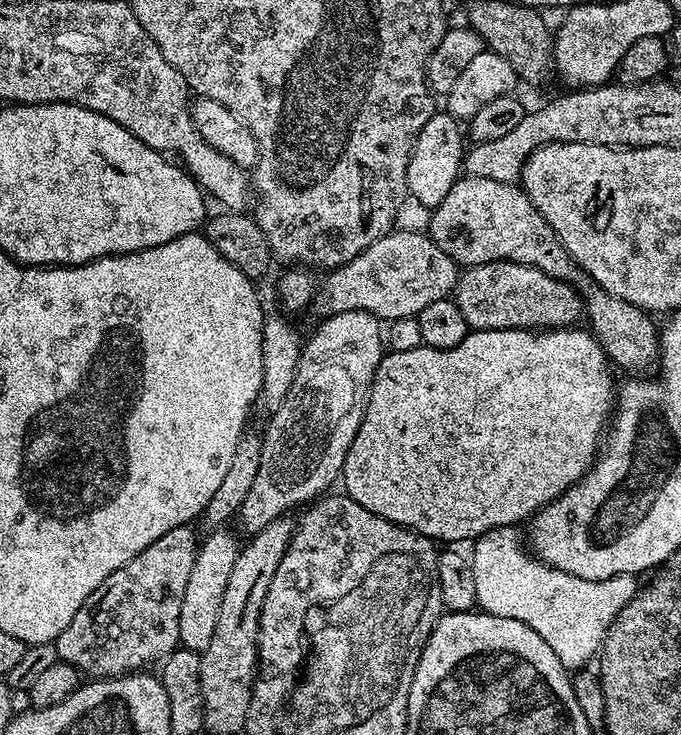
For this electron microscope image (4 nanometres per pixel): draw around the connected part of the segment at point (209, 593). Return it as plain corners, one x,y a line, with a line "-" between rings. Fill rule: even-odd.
212,530
208,537
199,541
196,550
196,561
190,570
190,582
184,587
182,598
182,614
178,614
178,630
180,644
191,652
203,654
206,646
210,646
210,638
214,638
214,625
218,623
218,606
222,606
222,594
226,594
226,582
230,582
230,570
234,570
234,562
238,551
238,543
228,530

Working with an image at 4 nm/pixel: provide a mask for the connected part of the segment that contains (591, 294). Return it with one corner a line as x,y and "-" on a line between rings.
461,175
450,186
450,194
442,198
437,208
431,209
426,234
436,243
442,254
450,257
457,266
471,266
509,260
529,264
550,278
571,284
584,301
583,315
588,316
590,331
609,361
617,369
625,368
628,374
648,374
657,367
660,359
660,332
649,313
635,308
617,296
611,296
598,286
591,276
577,264
565,250
558,234
538,214
534,202
525,194
523,187
506,182
494,182
494,178
478,178

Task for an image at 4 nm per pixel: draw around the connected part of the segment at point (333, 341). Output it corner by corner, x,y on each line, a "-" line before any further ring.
361,308
339,312
321,319
319,323
316,333
309,340
307,337
301,347
298,370
290,390
286,390
286,398
282,398
278,410
267,417
268,429
262,432
262,458
258,461
258,474
254,474
250,494
246,494
246,502
242,502
238,513
238,521
248,534
261,532
279,516
288,516
291,508
299,504
307,505
315,501
331,489
328,487
335,480
337,483
341,479
350,442
354,442
354,434
358,434
358,426
364,417
368,387
386,354
386,347
380,341
381,321

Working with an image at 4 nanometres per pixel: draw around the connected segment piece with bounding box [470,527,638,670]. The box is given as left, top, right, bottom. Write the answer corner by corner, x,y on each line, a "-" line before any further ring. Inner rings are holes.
515,527
492,528
486,534
477,536
471,545
472,563
475,589
477,591
476,603
483,611
498,618
510,618
530,626
538,634
542,634
542,642
558,654
558,662
569,670
580,670
585,667
588,659
595,657
604,645
604,635
608,627
616,620
624,607
631,602
638,591
638,580
635,576
615,576
605,580
587,580
578,578
574,574
566,574
557,568
536,559
531,551
525,550
525,541
516,533

